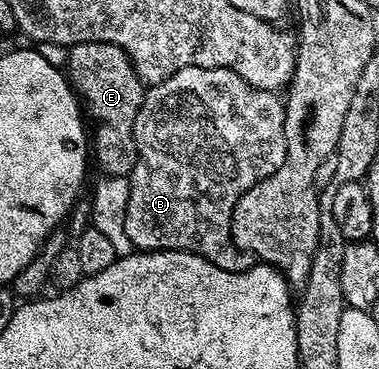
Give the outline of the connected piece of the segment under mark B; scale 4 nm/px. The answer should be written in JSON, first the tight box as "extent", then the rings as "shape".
{"extent":[124,66,286,272],"shape":[[[189,66],[180,68],[168,80],[164,80],[158,86],[151,86],[145,91],[142,99],[142,107],[136,116],[134,125],[134,139],[136,140],[136,152],[138,159],[134,165],[134,171],[128,175],[130,180],[130,195],[128,196],[128,208],[124,228],[128,232],[128,240],[139,251],[143,250],[187,250],[206,258],[216,268],[224,268],[228,272],[244,272],[252,265],[251,255],[238,249],[234,238],[230,234],[230,217],[244,192],[252,188],[260,180],[272,176],[280,164],[284,164],[286,155],[286,141],[284,140],[284,116],[286,108],[283,99],[277,93],[269,90],[261,90],[252,84],[248,84],[236,72],[224,68],[200,68]]]}

